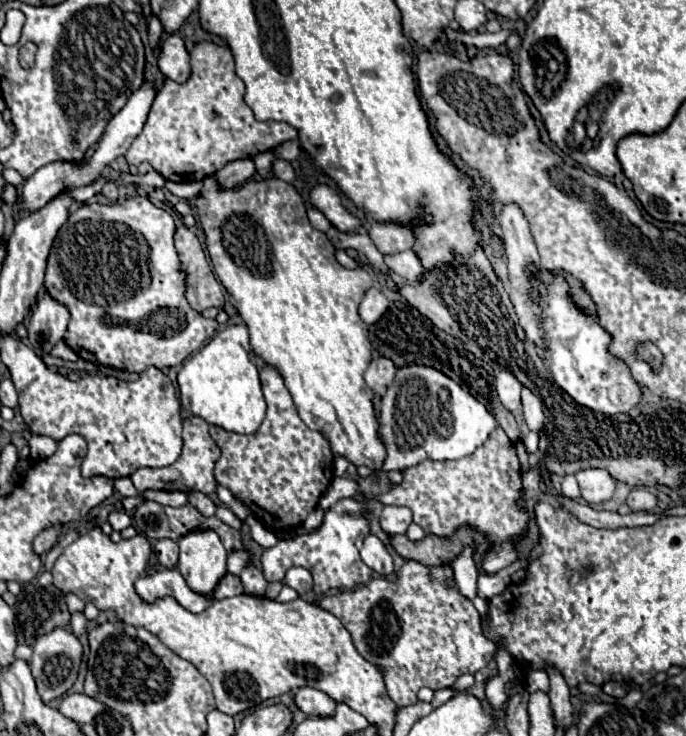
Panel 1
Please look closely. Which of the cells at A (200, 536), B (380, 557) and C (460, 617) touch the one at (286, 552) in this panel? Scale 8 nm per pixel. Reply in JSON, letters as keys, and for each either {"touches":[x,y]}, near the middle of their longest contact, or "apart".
{"A":"apart","B":{"touches":[360,555]},"C":{"touches":[346,588]}}

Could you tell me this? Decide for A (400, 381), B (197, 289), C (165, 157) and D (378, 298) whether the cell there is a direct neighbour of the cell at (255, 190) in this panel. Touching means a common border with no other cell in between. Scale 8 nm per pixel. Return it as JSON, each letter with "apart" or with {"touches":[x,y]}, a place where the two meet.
{"A":{"touches":[383,442]},"B":{"touches":[217,277]},"C":{"touches":[262,152]},"D":{"touches":[360,303]}}

